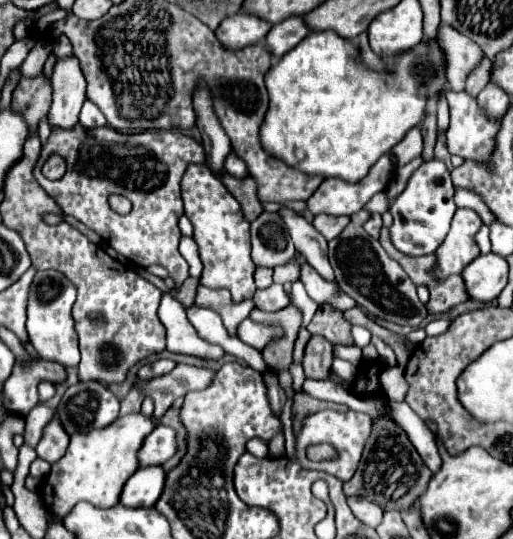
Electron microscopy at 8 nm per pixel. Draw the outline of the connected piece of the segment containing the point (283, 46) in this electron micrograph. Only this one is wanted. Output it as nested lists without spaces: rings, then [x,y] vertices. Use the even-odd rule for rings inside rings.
[[[288,17],[278,25],[272,25],[270,33],[266,35],[266,45],[274,53],[276,59],[286,55],[290,49],[298,45],[306,35],[310,33],[310,27],[306,25],[304,17]]]

